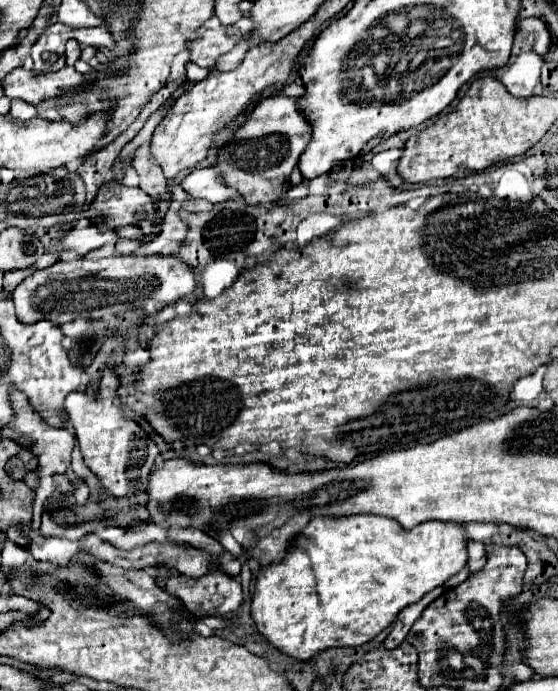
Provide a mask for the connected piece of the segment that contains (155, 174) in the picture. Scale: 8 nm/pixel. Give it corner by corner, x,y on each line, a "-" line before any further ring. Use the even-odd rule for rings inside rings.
141,145
134,153
133,168
137,171
140,182
139,188
153,198
167,198
167,182
157,162
149,152
149,145

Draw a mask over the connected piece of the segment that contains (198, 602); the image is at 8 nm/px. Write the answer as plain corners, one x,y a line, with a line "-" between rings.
219,570
201,578
165,578
165,582
157,582
157,586
167,594
177,596
193,614
201,618
235,612
243,600
241,584

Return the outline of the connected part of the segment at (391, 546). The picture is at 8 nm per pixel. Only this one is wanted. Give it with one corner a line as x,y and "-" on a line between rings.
313,518
307,528
293,540
293,546
289,546
285,558
281,562
273,562
273,566
267,566
265,570
259,572
257,582
255,582
255,592
251,598
251,618
257,624
259,634
269,640
279,652
295,658
295,660
309,660
315,654
327,650
327,648
345,648
345,646
361,646
371,642
379,632
383,632
395,616
409,604
419,602
427,592
431,592
437,586
443,586
455,572
459,572
467,564
467,542
463,538
463,526
449,524
449,522
425,522
415,526
413,530
405,530
395,522
393,518

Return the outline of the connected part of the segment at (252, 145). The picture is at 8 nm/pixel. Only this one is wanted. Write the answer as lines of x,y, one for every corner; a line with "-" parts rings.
271,96
255,104
243,126
219,150
219,174
227,186
233,186
249,204
273,206
273,200
289,190
289,174
293,172
301,152
311,140
311,126
297,108
297,98

